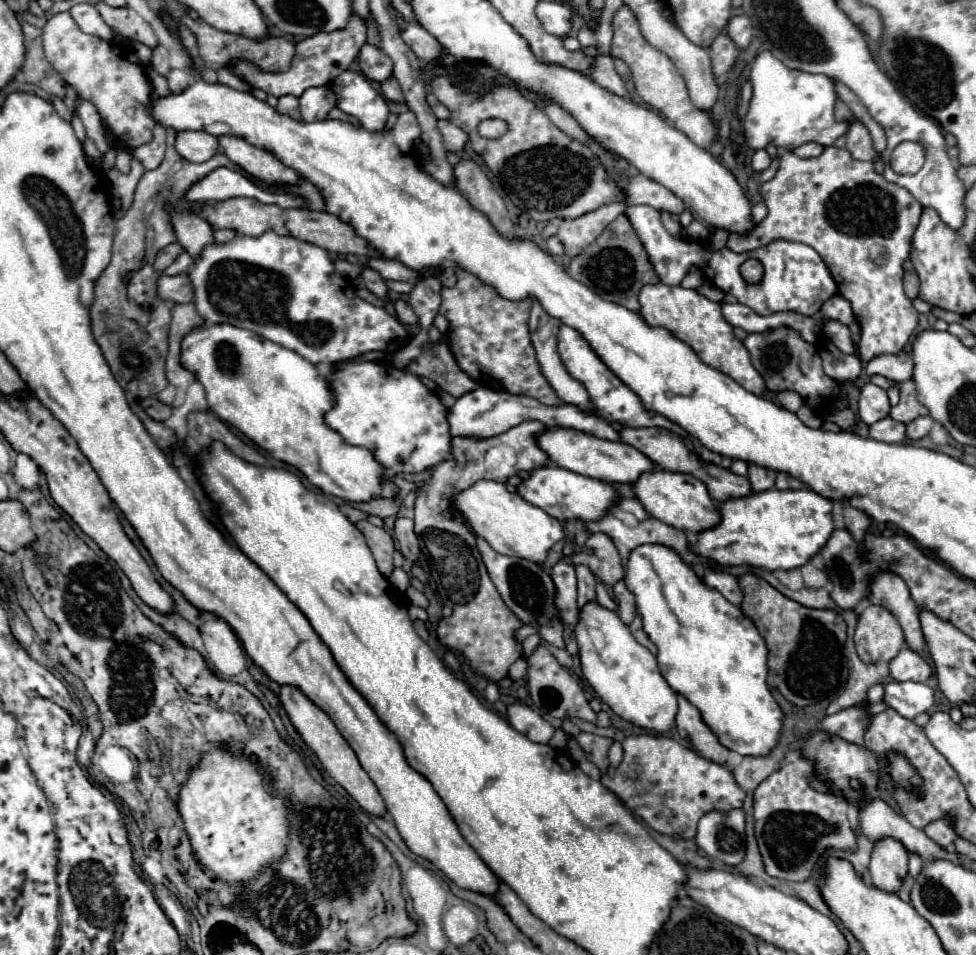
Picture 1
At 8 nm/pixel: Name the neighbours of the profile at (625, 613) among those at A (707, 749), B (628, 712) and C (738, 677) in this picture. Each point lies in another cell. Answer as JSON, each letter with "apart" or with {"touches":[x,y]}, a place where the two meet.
{"A":"apart","B":{"touches":[621,619]},"C":{"touches":[632,593]}}

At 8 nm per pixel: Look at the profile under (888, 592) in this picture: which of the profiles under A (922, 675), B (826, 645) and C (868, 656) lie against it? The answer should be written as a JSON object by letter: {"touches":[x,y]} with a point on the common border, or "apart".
{"A":{"touches":[915,651]},"B":"apart","C":{"touches":[893,616]}}

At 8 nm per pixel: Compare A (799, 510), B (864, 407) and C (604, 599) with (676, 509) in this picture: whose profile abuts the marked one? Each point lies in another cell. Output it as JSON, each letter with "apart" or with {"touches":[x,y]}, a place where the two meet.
{"A":{"touches":[714,524]},"B":"apart","C":"apart"}

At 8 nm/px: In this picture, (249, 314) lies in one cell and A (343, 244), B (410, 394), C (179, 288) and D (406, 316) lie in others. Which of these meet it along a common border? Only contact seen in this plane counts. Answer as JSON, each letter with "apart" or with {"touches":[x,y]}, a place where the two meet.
{"A":{"touches":[288,235]},"B":{"touches":[338,364]},"C":{"touches":[191,286]},"D":{"touches":[398,319]}}

